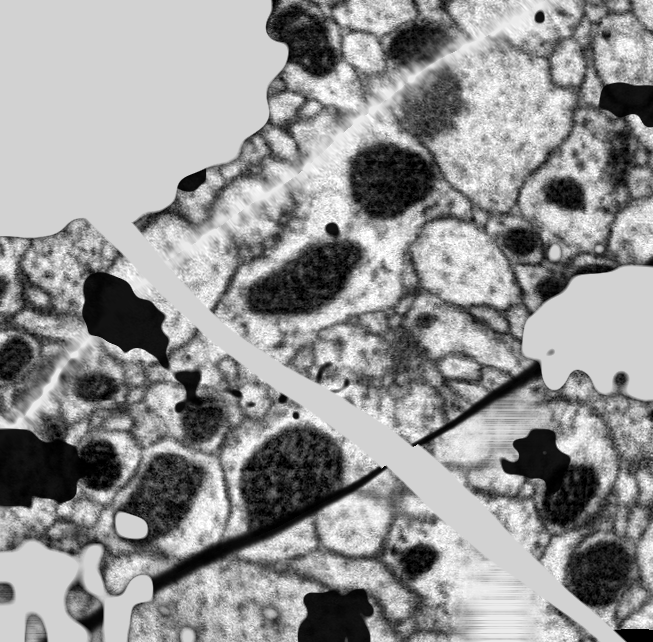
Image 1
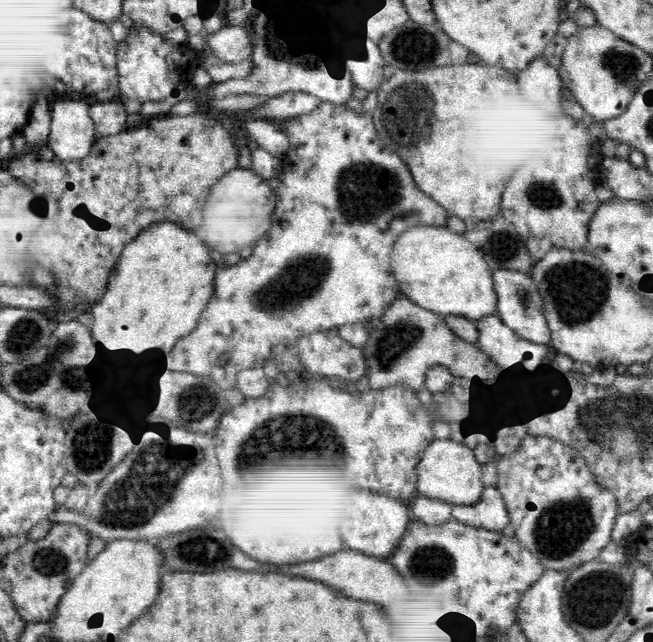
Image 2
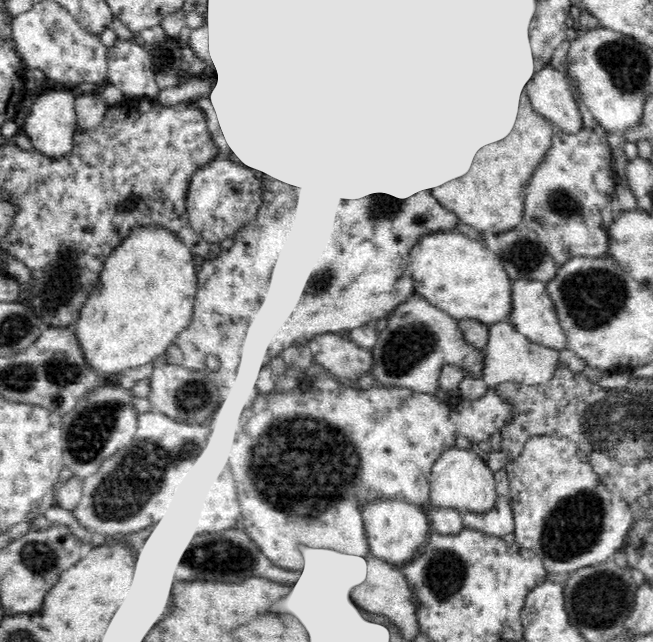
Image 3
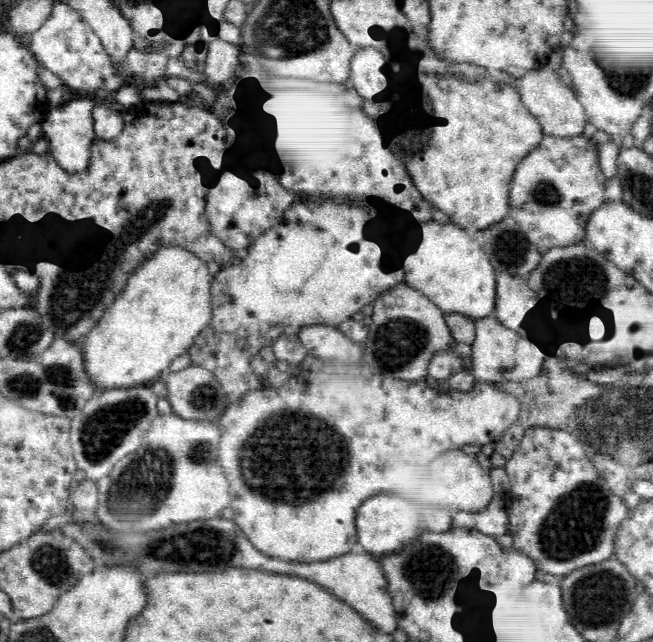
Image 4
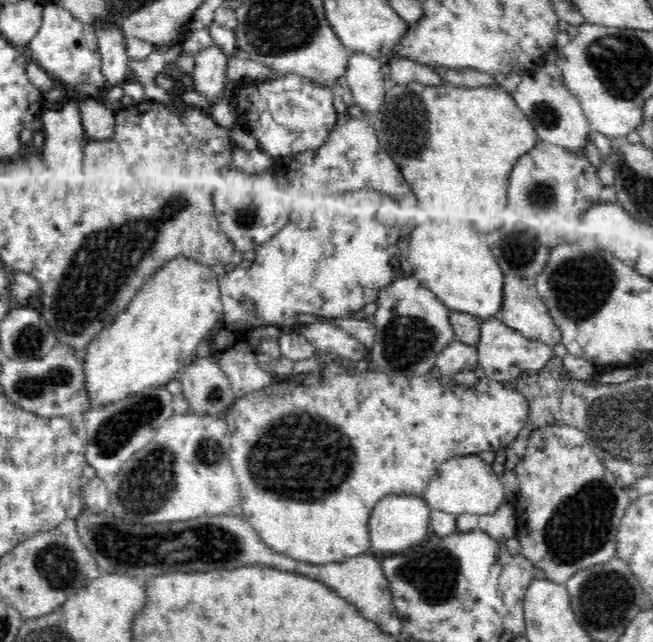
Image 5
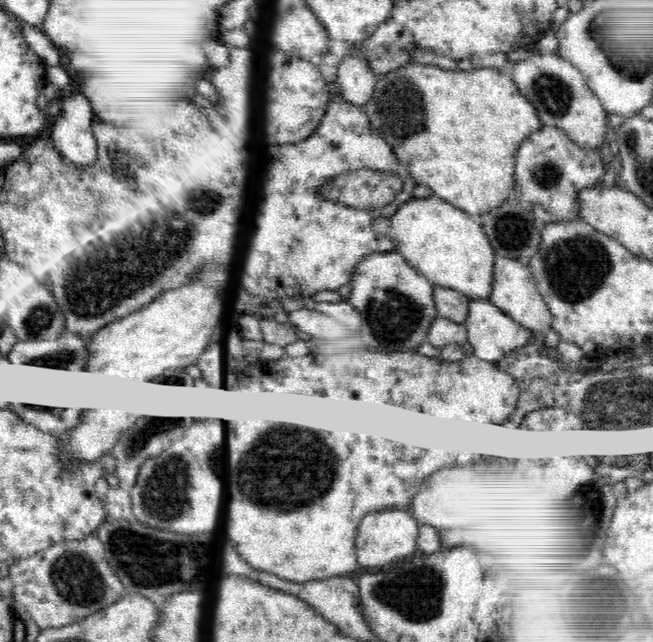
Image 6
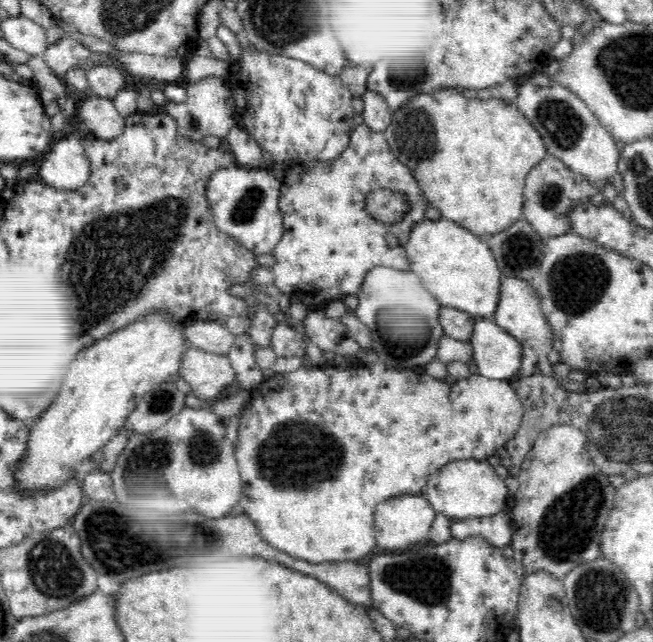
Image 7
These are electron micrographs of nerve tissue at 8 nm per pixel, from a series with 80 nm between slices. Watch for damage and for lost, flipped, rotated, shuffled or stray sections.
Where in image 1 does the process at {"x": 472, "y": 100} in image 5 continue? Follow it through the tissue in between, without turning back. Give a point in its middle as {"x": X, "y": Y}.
{"x": 491, "y": 118}

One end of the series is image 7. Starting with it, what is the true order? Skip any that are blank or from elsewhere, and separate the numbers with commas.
7, 6, 5, 4, 3, 2, 1

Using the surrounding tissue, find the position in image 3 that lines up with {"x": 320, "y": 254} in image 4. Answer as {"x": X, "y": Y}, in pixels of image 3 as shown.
{"x": 335, "y": 261}

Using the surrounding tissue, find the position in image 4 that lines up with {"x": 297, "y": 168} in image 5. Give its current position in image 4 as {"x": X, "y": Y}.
{"x": 303, "y": 168}

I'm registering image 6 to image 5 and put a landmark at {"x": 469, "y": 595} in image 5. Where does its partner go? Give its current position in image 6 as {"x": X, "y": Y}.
{"x": 454, "y": 609}

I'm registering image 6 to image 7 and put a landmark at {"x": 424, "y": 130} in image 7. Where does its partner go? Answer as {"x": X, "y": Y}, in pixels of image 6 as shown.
{"x": 412, "y": 108}

